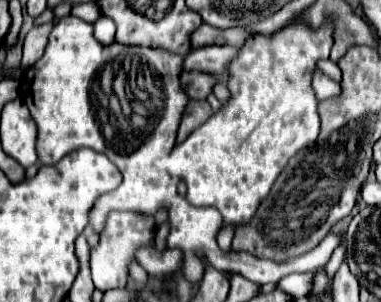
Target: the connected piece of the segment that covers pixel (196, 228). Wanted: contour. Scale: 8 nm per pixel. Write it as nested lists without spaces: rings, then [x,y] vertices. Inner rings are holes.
[[[65,16],[61,20],[57,20],[57,24],[53,26],[51,34],[49,34],[49,42],[45,48],[45,54],[41,60],[37,60],[31,68],[27,68],[23,72],[21,78],[21,100],[27,104],[35,124],[37,124],[37,154],[39,154],[39,164],[57,164],[67,152],[73,152],[77,148],[93,148],[99,150],[105,156],[113,156],[113,164],[121,170],[123,174],[123,184],[101,196],[95,204],[95,208],[91,210],[89,216],[89,226],[99,232],[99,228],[103,228],[105,218],[111,210],[135,210],[135,212],[143,212],[143,214],[155,214],[161,206],[169,208],[169,222],[171,222],[171,232],[167,238],[167,246],[169,248],[179,248],[183,250],[185,258],[193,260],[195,258],[195,250],[203,250],[205,256],[209,258],[209,262],[217,268],[217,270],[227,270],[233,274],[239,274],[255,284],[275,284],[277,280],[281,280],[283,276],[291,274],[291,272],[311,272],[315,268],[321,268],[329,262],[333,250],[341,244],[341,236],[337,232],[329,232],[325,236],[325,240],[319,244],[319,248],[289,260],[287,264],[275,264],[271,260],[259,260],[255,256],[251,256],[249,252],[235,254],[235,252],[221,252],[217,246],[215,236],[219,234],[219,230],[223,228],[223,216],[213,208],[213,206],[193,206],[189,204],[181,194],[177,191],[177,184],[169,174],[161,170],[158,165],[163,156],[169,156],[171,150],[175,146],[175,138],[177,138],[177,130],[179,130],[179,122],[181,116],[185,112],[185,106],[189,102],[189,96],[183,92],[179,76],[183,72],[183,56],[177,56],[175,52],[169,50],[161,50],[161,48],[145,48],[145,46],[125,46],[125,44],[101,44],[95,40],[93,36],[93,24],[83,22],[77,16]],[[115,62],[115,74],[135,74],[131,76],[127,90],[133,96],[131,98],[131,108],[133,112],[129,116],[123,116],[123,120],[117,118],[115,112],[111,112],[111,104],[109,104],[109,96],[103,92],[101,88],[101,72],[103,68]]]

